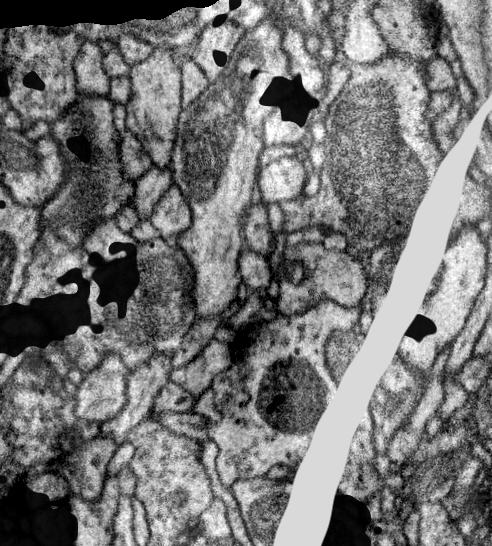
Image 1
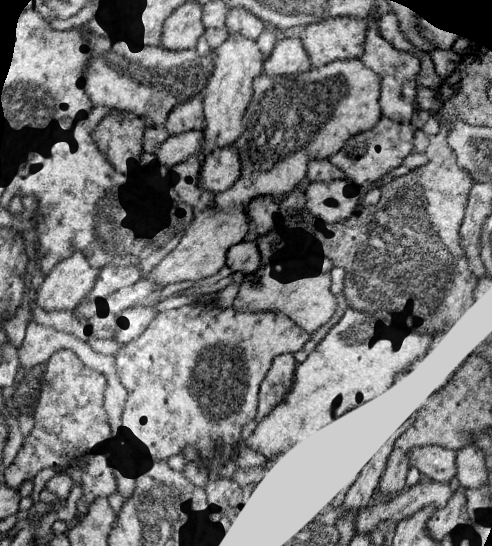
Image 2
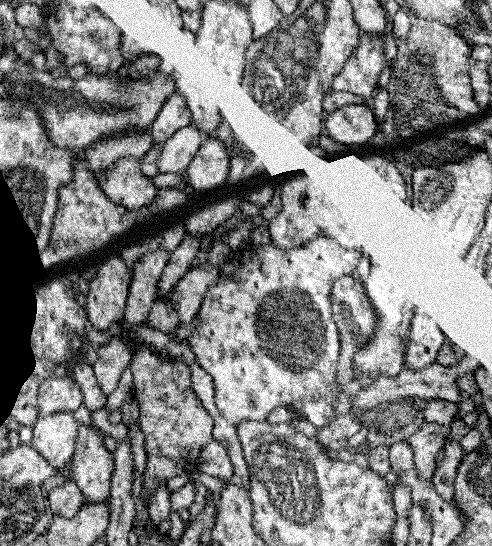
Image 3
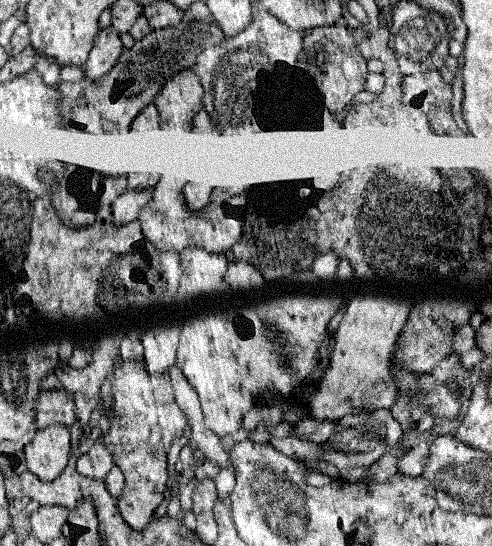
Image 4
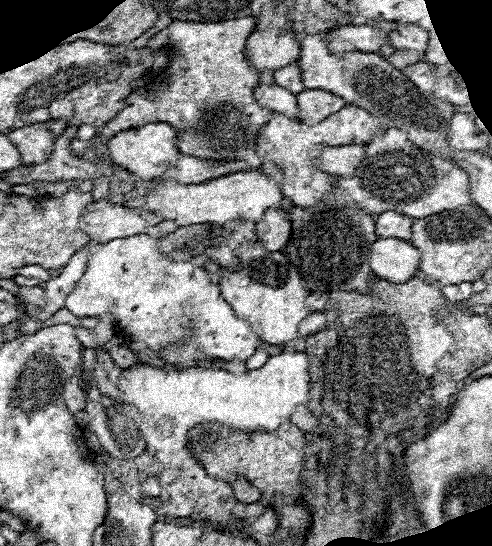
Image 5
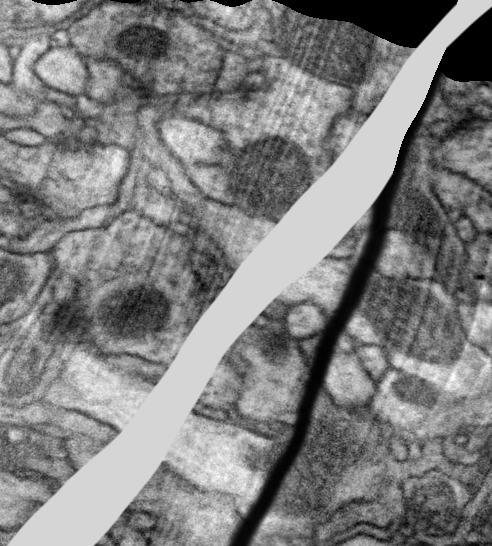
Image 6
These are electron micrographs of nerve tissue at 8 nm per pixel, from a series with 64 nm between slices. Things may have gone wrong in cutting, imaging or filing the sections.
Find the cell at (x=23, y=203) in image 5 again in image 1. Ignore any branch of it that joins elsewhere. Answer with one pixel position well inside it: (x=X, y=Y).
(x=171, y=484)

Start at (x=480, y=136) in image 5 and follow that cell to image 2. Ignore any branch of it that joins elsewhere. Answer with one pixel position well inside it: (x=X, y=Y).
(x=288, y=57)

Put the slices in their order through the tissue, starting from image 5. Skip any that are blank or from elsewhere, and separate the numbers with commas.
5, 4, 6, 2, 3, 1

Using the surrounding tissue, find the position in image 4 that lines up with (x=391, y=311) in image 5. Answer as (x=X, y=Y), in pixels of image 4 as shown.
(x=363, y=198)

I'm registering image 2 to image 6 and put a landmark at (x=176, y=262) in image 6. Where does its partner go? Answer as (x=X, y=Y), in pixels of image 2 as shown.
(x=182, y=328)

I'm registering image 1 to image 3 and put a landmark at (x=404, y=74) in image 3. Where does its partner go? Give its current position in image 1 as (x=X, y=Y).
(x=346, y=121)

